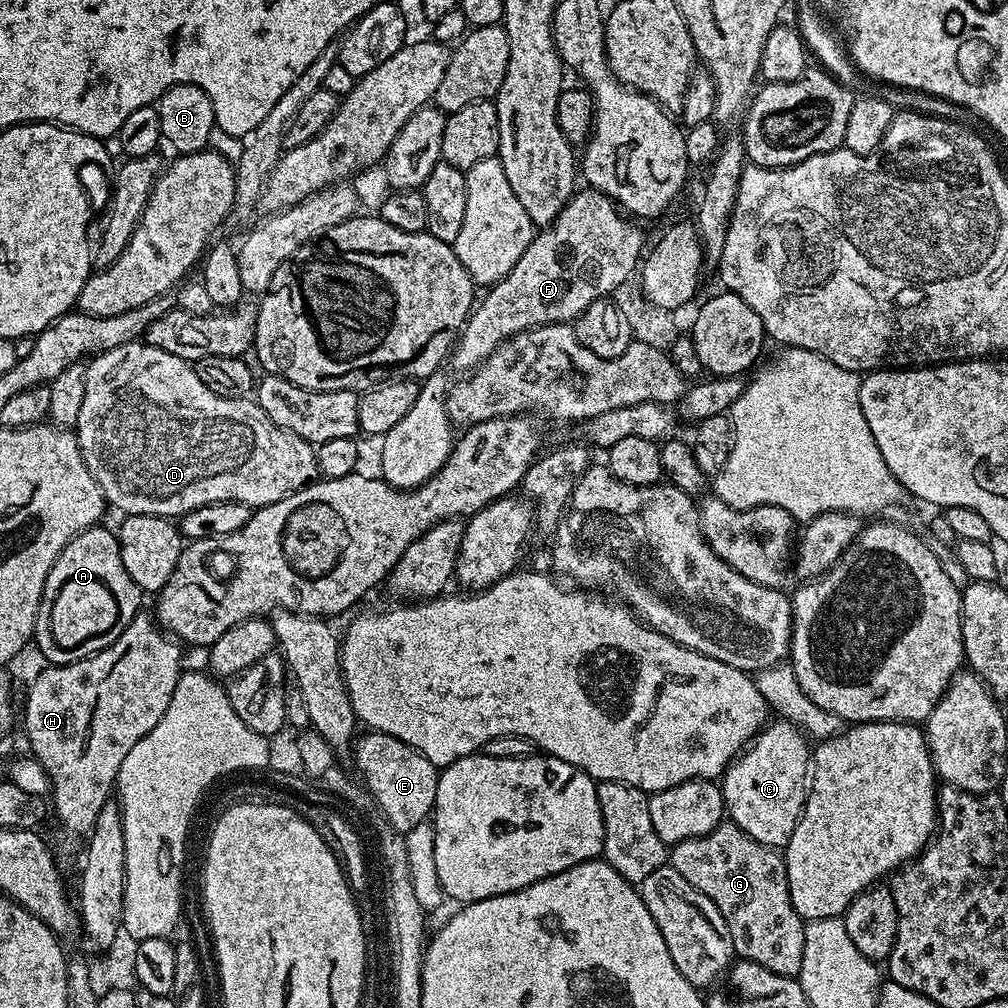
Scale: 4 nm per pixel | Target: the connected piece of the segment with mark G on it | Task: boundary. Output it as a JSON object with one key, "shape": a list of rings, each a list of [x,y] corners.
{"shape":[[[721,822],[710,834],[671,845],[670,866],[718,906],[739,959],[766,966],[774,974],[799,977],[806,922],[790,902],[786,866],[777,849],[750,838],[734,823]]]}

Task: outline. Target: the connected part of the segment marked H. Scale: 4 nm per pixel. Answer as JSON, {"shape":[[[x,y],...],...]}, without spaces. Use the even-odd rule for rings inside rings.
{"shape":[[[137,612],[130,626],[126,626],[115,642],[101,652],[69,664],[44,666],[28,688],[24,712],[22,708],[24,732],[32,747],[31,755],[48,775],[54,816],[56,812],[61,826],[72,836],[84,838],[91,832],[94,822],[98,822],[98,810],[110,803],[111,796],[108,795],[111,792],[113,795],[117,787],[120,767],[122,762],[126,762],[126,754],[130,754],[130,750],[134,750],[134,746],[138,746],[138,742],[146,738],[146,734],[150,734],[158,722],[162,722],[162,714],[166,714],[174,698],[174,686],[178,686],[182,671],[181,645],[146,612]]]}

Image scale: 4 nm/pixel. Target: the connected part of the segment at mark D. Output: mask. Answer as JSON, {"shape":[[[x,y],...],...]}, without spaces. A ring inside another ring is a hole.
{"shape":[[[143,342],[114,346],[114,350],[106,350],[92,356],[84,373],[86,374],[86,394],[82,394],[82,411],[78,413],[78,422],[74,429],[76,441],[90,474],[94,474],[102,490],[105,501],[111,507],[113,504],[114,507],[121,508],[121,513],[130,516],[150,514],[179,518],[185,516],[190,510],[198,510],[198,506],[211,504],[247,504],[249,508],[255,510],[278,502],[294,494],[299,488],[307,488],[317,479],[316,448],[313,445],[298,438],[298,434],[287,432],[286,429],[277,426],[262,411],[255,399],[214,394],[214,390],[210,390],[210,386],[206,386],[202,383],[202,378],[198,378],[195,367],[189,361],[174,358],[174,354],[166,354],[166,350],[158,350],[158,346],[150,346]]]}

